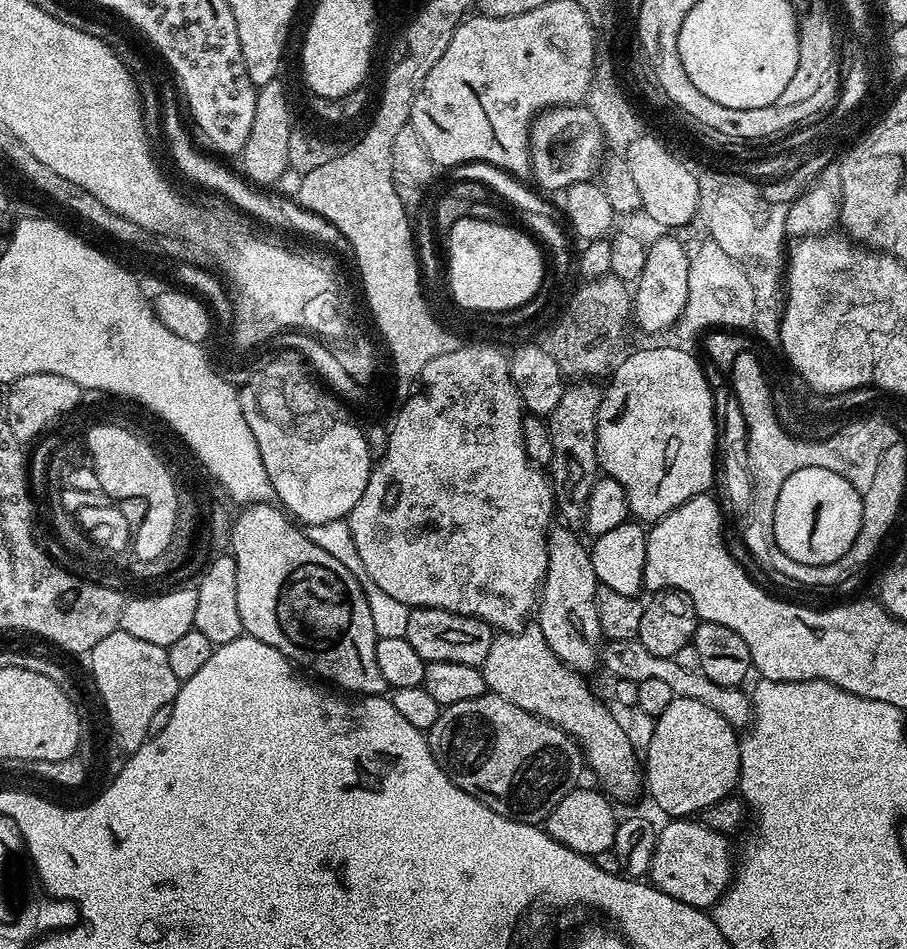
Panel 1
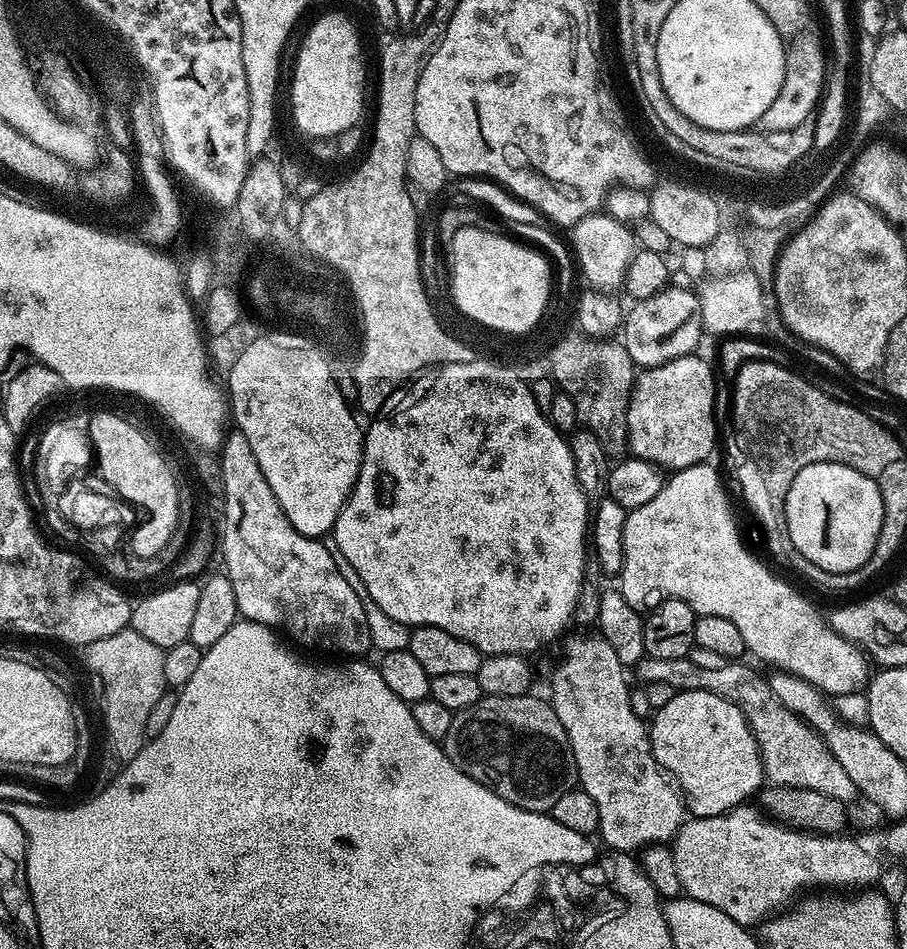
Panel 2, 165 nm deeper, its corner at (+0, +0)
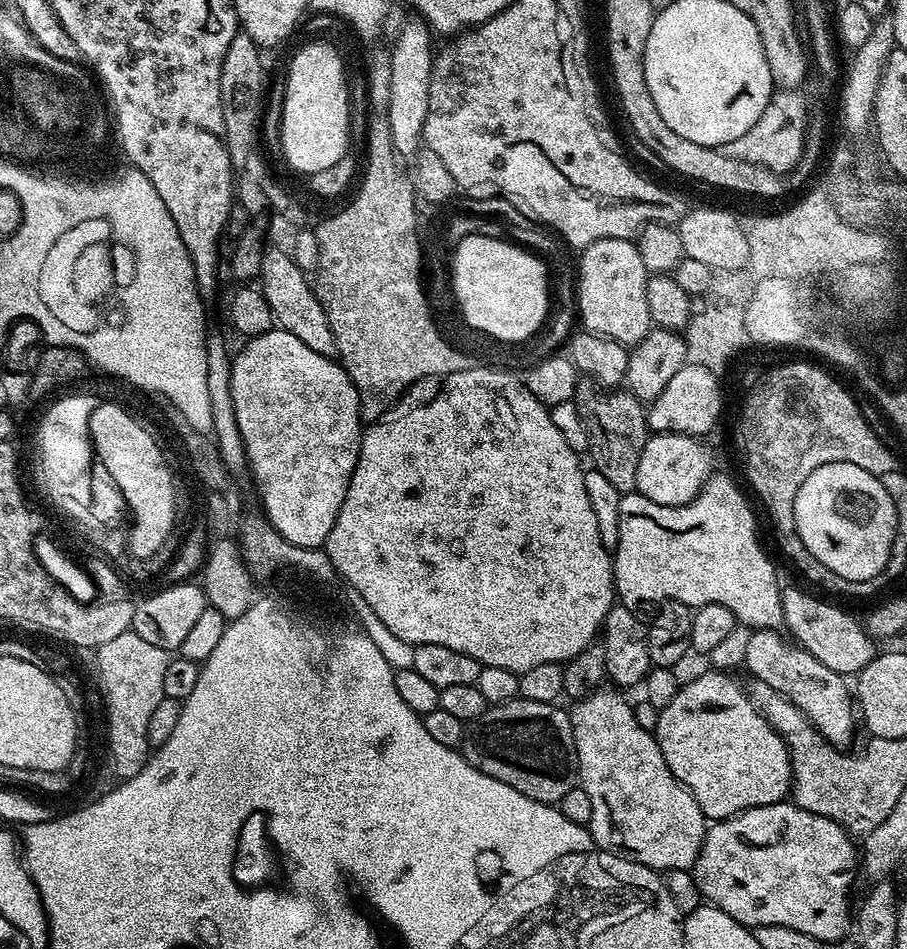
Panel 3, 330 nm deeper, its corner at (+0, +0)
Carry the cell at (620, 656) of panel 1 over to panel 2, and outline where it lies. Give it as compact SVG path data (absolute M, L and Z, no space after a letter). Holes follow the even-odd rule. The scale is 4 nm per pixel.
M648 656L635 665L634 672L644 679L641 681L645 685L670 682L670 686L682 692L706 690L710 694L718 694L734 702L734 706L742 710L754 734L762 758L764 775L769 785L805 788L845 802L857 799L858 793L854 782L850 782L846 770L838 766L838 758L834 758L823 736L811 724L801 720L795 712L779 704L772 693L772 687L768 685L763 675L760 677L754 669L740 663L744 662L730 662L718 670L706 670L703 666L694 666L694 662L690 662L687 658L667 660Z

